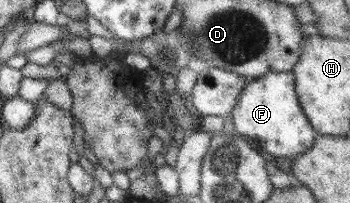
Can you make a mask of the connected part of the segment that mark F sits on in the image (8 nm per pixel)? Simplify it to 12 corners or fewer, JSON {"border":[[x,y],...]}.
{"border":[[291,72],[245,83],[233,134],[274,157],[307,152],[317,134]]}

